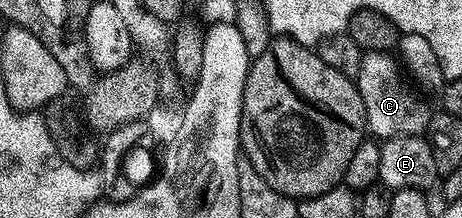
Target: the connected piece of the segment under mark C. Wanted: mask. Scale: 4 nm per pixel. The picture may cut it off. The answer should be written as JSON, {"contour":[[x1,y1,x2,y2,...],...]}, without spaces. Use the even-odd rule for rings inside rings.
{"contour":[[384,50,362,53,355,81,359,96,363,96,365,124,368,133,374,139,384,140,395,136,424,135,428,131,431,109,429,110,427,103,417,99,416,92,405,83,405,80,407,81,406,75,403,73,398,59,392,53]]}

